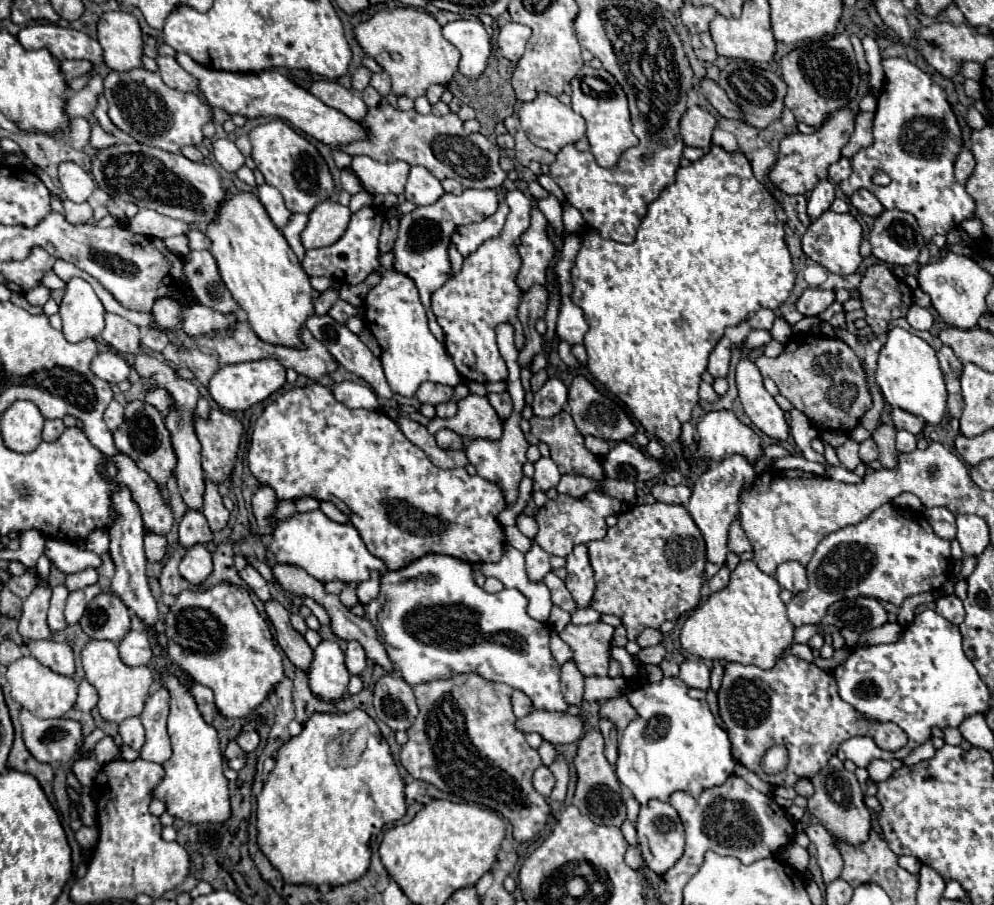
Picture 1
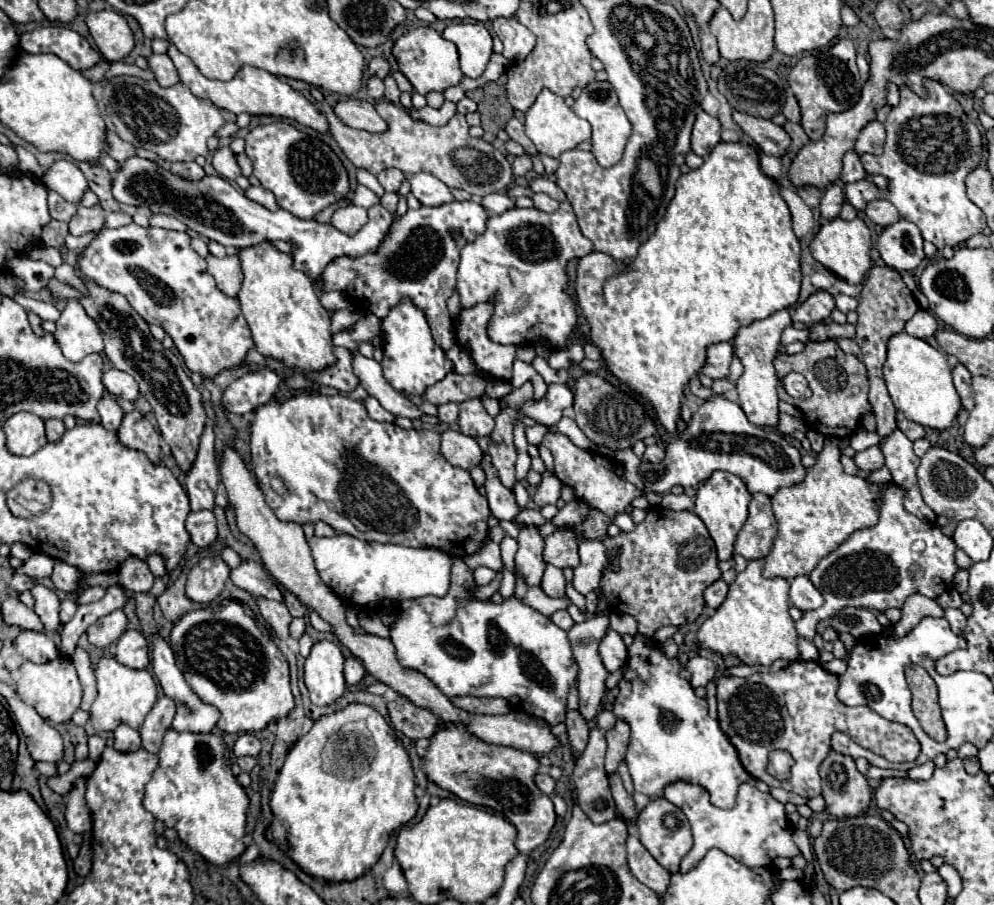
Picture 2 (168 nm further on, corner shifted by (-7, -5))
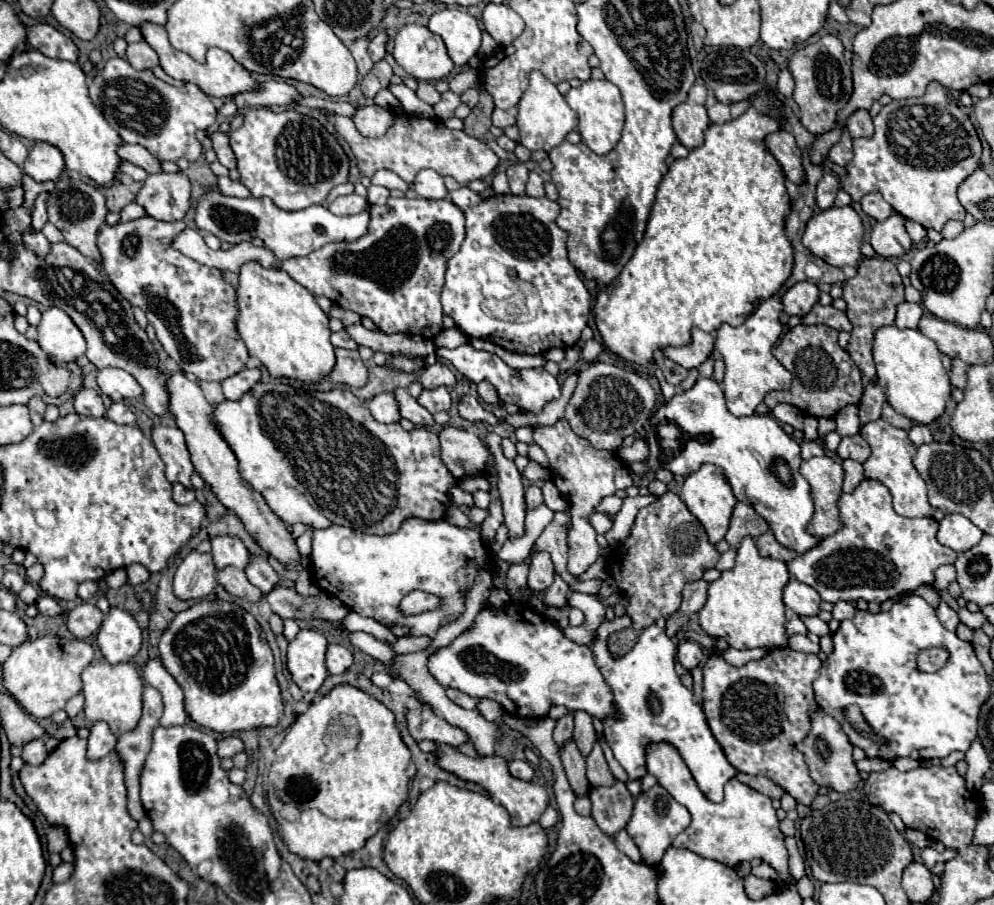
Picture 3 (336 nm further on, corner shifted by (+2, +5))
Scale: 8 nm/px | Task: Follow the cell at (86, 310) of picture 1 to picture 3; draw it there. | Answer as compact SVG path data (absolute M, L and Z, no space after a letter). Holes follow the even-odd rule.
M50 306L38 324L38 344L40 348L54 356L54 362L74 362L86 352L84 336L80 328L68 318L58 306Z

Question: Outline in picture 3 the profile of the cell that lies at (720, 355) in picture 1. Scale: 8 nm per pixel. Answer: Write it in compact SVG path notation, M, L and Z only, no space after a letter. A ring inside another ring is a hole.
M694 328L692 330L692 344L690 346L682 346L682 348L666 348L664 356L678 362L680 366L684 366L686 370L690 368L698 368L706 358L710 358L712 350L714 350L714 336Z

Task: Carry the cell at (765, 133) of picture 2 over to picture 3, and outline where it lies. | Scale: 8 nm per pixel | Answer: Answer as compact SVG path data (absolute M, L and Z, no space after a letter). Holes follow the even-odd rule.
M780 128L778 132L772 132L766 136L766 148L782 166L784 176L788 180L792 180L794 184L800 184L802 176L804 176L802 160L800 160L802 152L798 150L794 136L786 128Z

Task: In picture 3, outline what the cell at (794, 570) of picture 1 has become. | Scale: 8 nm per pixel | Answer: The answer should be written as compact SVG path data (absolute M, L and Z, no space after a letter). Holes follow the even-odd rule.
M790 578L784 588L784 604L798 616L816 616L820 612L820 596L810 586L804 586L804 582L796 582L796 578Z

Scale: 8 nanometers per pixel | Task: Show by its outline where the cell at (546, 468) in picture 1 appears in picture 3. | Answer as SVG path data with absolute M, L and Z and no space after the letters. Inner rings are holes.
M528 486L528 490L526 490L526 504L528 504L528 510L532 510L532 508L536 508L536 506L540 506L544 500L542 500L542 490L538 488L538 486Z

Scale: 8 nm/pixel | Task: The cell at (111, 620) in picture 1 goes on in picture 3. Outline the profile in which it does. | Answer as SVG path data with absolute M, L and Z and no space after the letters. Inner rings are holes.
M82 602L68 614L68 630L78 638L86 640L92 638L104 622L102 610L94 602Z

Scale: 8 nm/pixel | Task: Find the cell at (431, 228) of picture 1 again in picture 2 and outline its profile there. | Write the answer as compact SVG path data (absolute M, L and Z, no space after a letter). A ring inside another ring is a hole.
M477 200L449 202L435 208L409 208L403 216L393 218L385 240L375 252L359 258L341 256L333 260L321 274L321 292L343 292L349 300L353 300L353 304L357 304L361 312L373 312L381 320L389 314L389 308L409 298L425 312L435 344L443 350L449 350L457 342L447 300L455 292L459 252L465 244L473 242L485 232L485 224L487 212Z

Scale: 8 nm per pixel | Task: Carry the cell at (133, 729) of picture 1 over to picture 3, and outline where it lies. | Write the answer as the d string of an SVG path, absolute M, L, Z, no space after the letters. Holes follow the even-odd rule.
M96 722L88 738L88 758L92 760L104 758L116 748L116 742L118 742L118 734L112 732L106 722Z

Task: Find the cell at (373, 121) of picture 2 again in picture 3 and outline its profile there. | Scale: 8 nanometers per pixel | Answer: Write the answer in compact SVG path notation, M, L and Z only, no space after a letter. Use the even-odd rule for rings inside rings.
M372 104L372 106L358 106L352 120L356 122L356 128L360 130L362 136L378 138L384 136L386 130L392 126L394 114L386 108Z

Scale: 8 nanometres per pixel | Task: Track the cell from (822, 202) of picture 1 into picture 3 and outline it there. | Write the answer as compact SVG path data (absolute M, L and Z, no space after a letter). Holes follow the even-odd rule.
M824 174L822 180L818 182L818 188L816 188L816 204L820 206L820 210L832 208L838 190L840 190L838 178L832 174Z

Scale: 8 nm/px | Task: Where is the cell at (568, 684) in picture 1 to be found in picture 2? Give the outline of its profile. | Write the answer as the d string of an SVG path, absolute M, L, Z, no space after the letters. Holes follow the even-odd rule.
M569 710L565 726L567 726L569 744L571 744L571 750L573 750L573 760L577 760L587 746L589 724L585 724L585 720L581 720L581 714L577 710Z

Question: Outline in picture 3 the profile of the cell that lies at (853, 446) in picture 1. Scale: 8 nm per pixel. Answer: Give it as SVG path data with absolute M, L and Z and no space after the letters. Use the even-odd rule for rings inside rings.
M866 382L864 386L864 396L858 404L860 408L860 424L868 424L868 422L874 422L882 416L882 404L886 402L886 396L882 392L882 388L874 382Z

